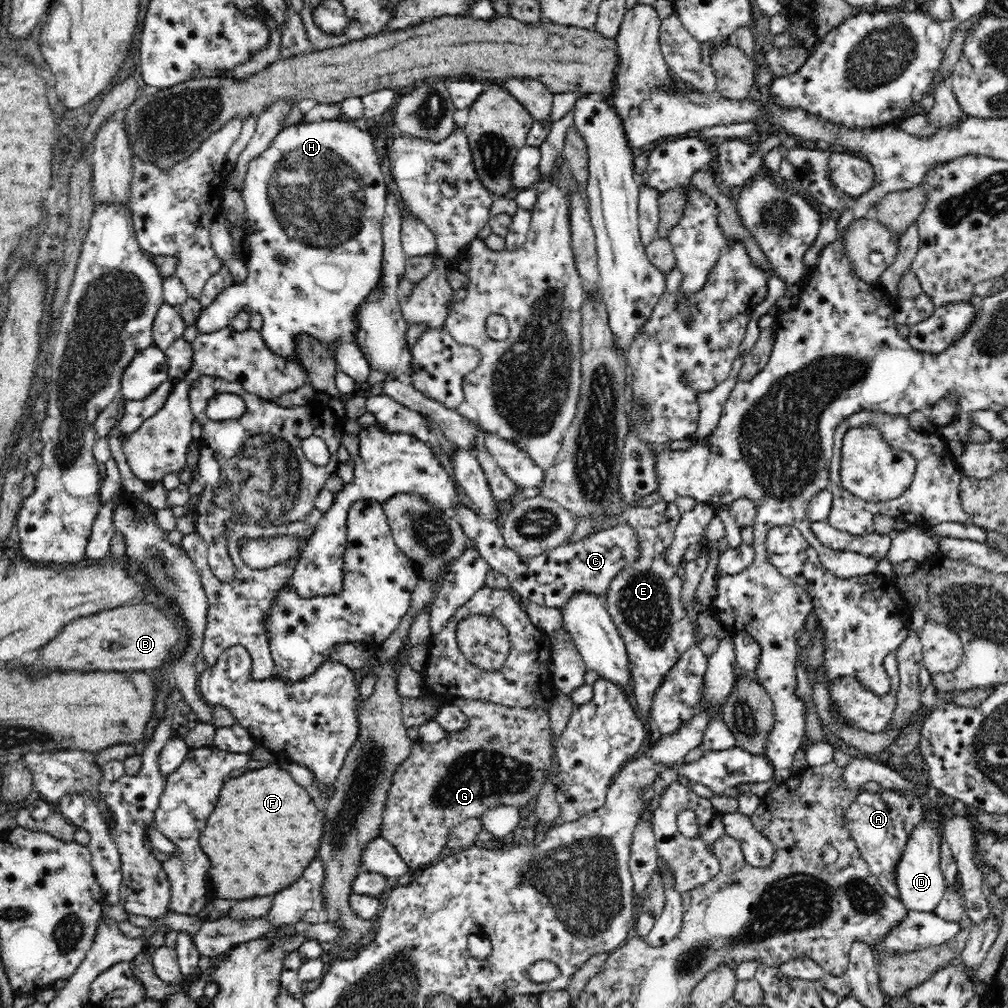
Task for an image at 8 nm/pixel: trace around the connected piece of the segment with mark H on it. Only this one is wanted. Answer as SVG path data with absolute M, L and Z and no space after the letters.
M341 117L339 119L318 119L313 122L299 122L289 127L284 127L280 132L276 135L276 138L273 138L272 142L269 143L269 146L265 148L264 151L261 151L260 154L257 155L257 158L250 159L248 162L248 166L245 167L245 178L244 184L242 184L242 190L240 191L242 198L244 199L245 206L245 215L246 215L246 226L244 231L246 233L246 246L247 250L247 259L244 260L247 266L247 279L241 283L234 283L232 286L228 286L227 289L224 289L208 308L203 308L201 310L200 316L197 316L195 320L195 326L198 328L199 334L208 334L209 331L214 330L222 330L222 328L228 326L230 321L242 311L246 311L249 313L253 310L253 312L257 312L262 315L263 318L263 326L261 328L261 336L264 339L265 348L268 348L269 352L272 352L273 356L277 356L279 360L285 360L285 362L292 361L295 364L298 364L302 358L300 358L300 354L298 353L298 336L310 336L317 341L322 342L322 344L326 344L329 348L333 348L335 350L335 358L337 361L337 366L344 371L348 376L351 376L354 379L354 382L366 382L368 378L368 374L371 371L370 361L366 357L366 353L362 351L362 347L360 347L360 343L358 343L358 335L356 332L359 330L358 325L358 308L364 305L364 302L368 300L368 296L374 292L374 290L378 290L380 288L380 284L382 284L382 263L383 263L383 219L385 216L385 210L387 208L387 192L386 190L386 182L384 181L384 174L380 171L380 158L378 158L378 154L376 153L376 148L374 147L374 138L369 131L364 131L359 129L354 125L354 122L345 117Z

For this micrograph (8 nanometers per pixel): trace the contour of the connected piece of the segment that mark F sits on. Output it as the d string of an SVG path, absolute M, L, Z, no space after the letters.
M272 763L268 768L246 772L238 778L232 778L224 784L220 794L220 806L208 818L204 828L204 846L206 854L212 858L212 874L215 897L240 901L259 896L274 896L280 890L285 890L296 878L304 872L310 860L318 854L318 840L322 838L324 816L308 796L308 792L298 786L280 764Z

